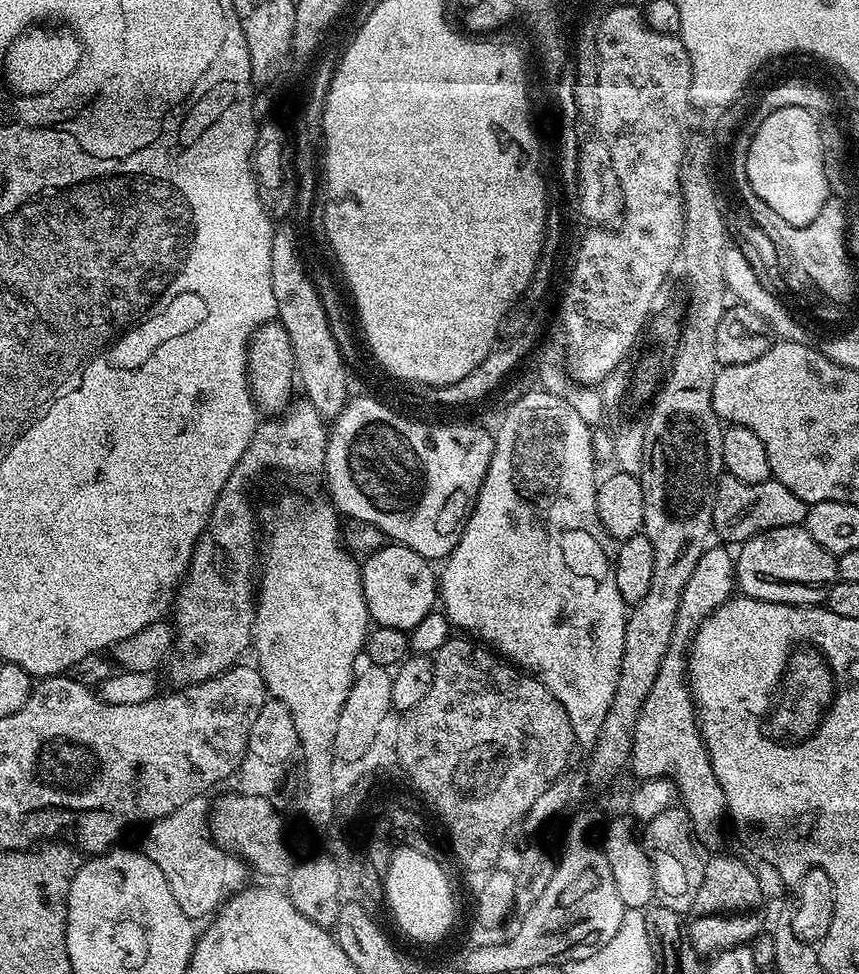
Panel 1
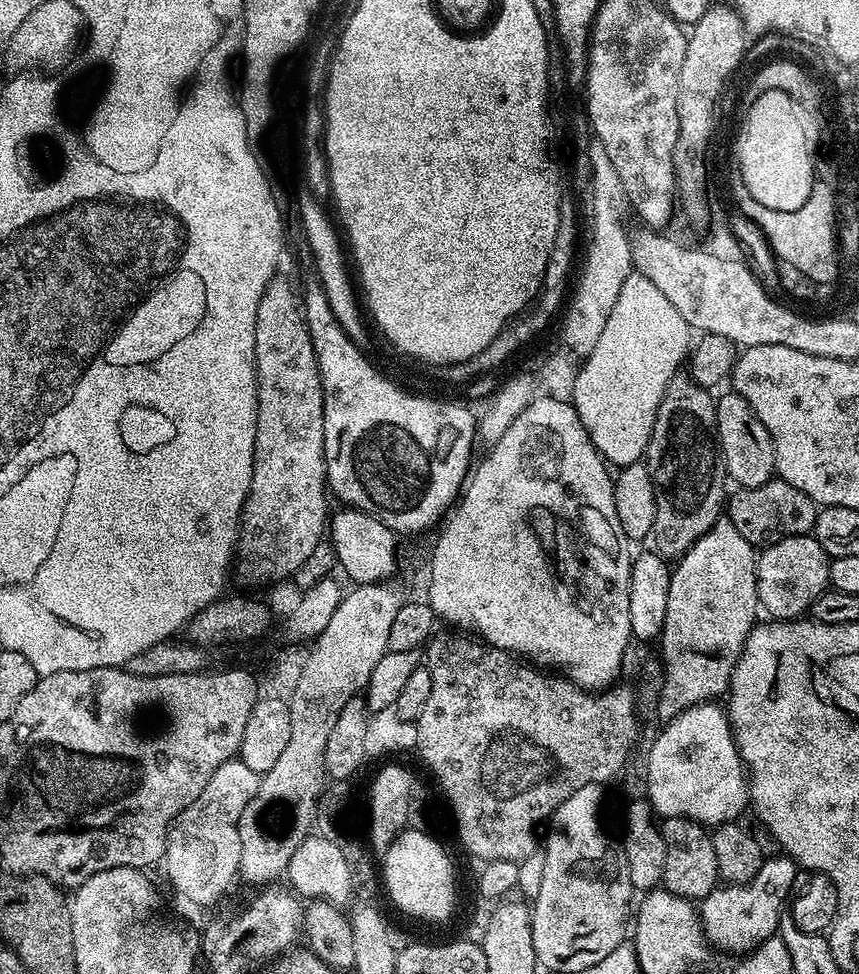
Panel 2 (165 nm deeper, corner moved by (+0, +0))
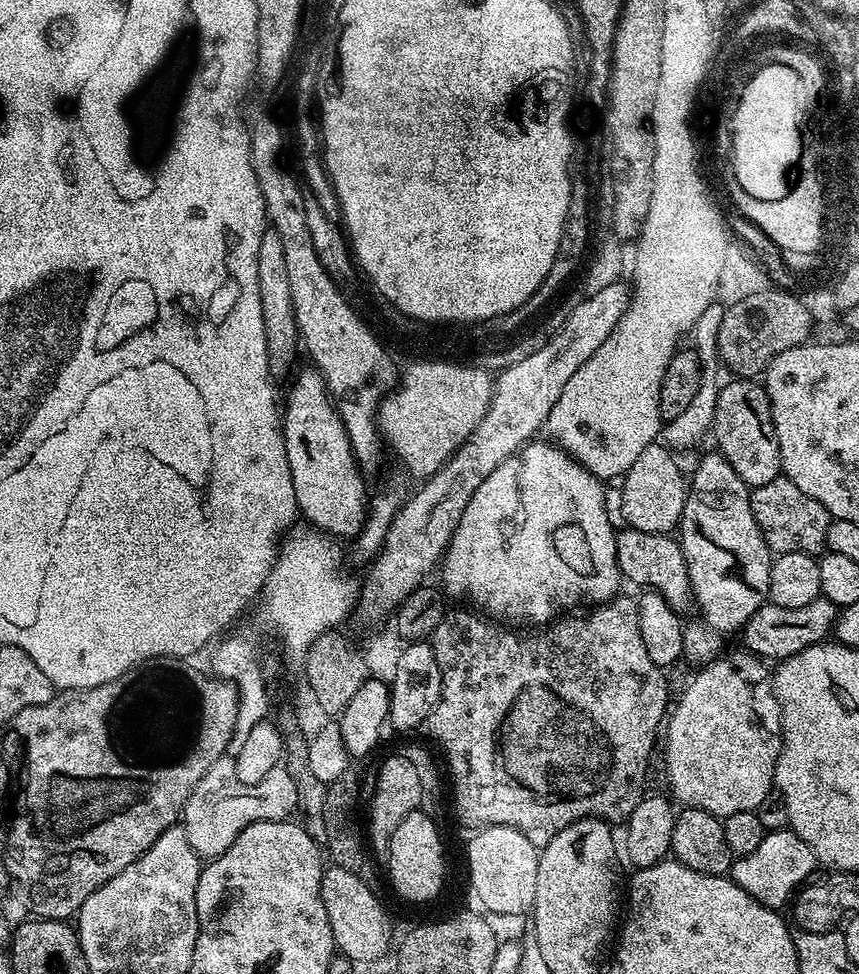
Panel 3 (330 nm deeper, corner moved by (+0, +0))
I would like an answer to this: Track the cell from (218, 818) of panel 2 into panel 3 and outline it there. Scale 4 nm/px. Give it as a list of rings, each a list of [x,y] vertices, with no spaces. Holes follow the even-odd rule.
[[[225,754],[206,770],[206,774],[202,774],[202,782],[194,786],[190,798],[184,803],[182,827],[197,856],[210,861],[222,855],[246,826],[263,820],[282,820],[291,817],[291,812],[295,813],[297,809],[298,786],[289,769],[275,768],[262,778],[262,782],[247,784],[238,778],[235,759]]]

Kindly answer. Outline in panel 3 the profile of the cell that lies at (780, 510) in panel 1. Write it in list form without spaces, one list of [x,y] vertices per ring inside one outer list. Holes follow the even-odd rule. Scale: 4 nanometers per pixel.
[[[781,474],[774,478],[774,482],[751,489],[750,510],[754,510],[754,522],[758,522],[758,530],[762,530],[762,538],[766,538],[768,549],[774,554],[819,557],[827,549],[826,532],[834,518],[822,502],[814,502],[810,494],[802,494],[787,476]]]

